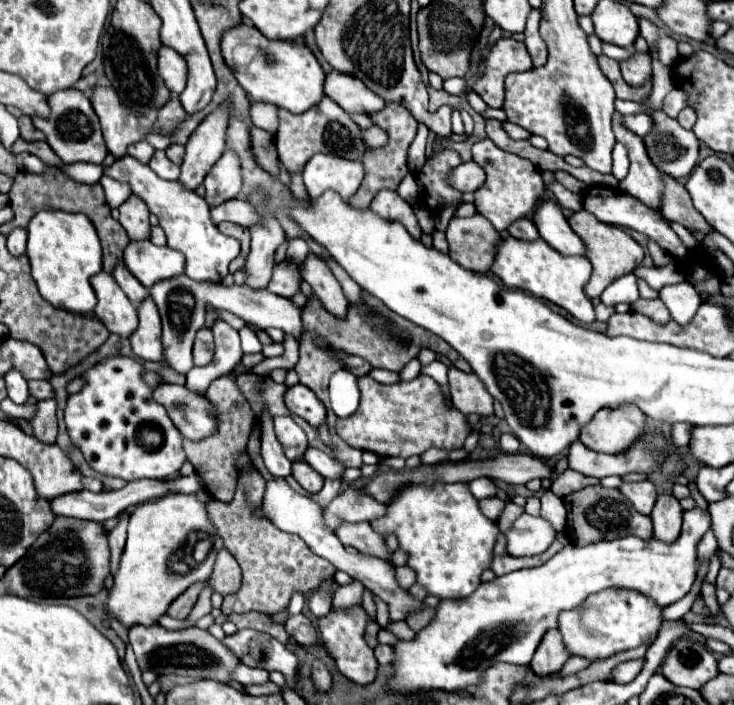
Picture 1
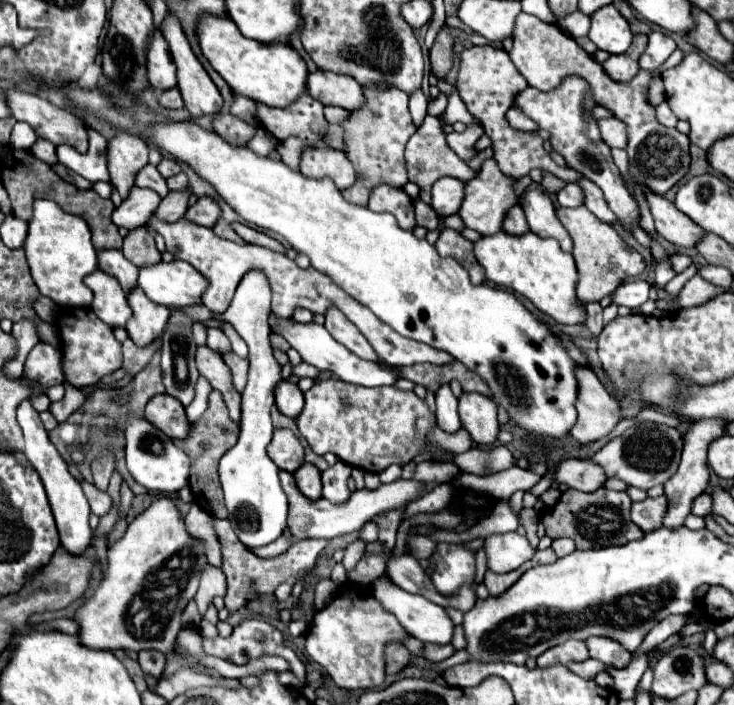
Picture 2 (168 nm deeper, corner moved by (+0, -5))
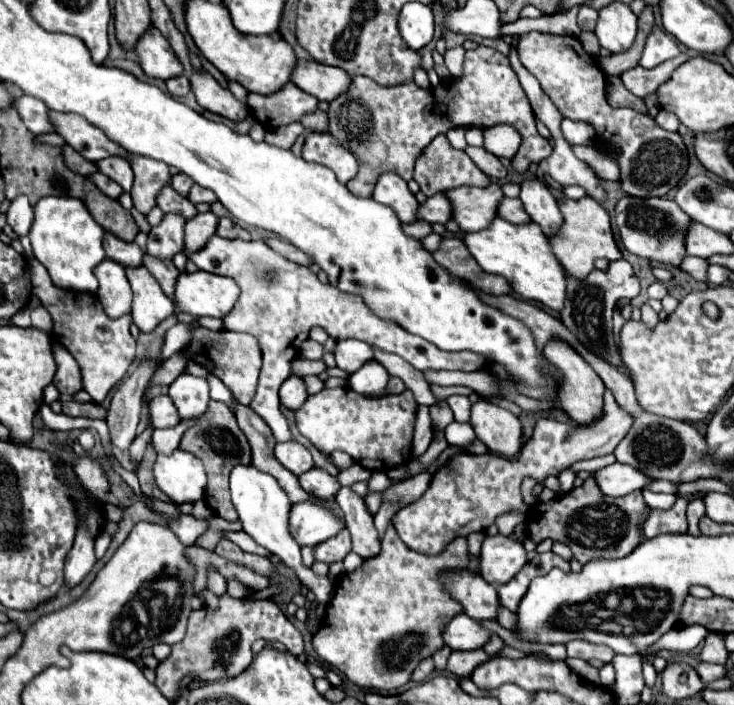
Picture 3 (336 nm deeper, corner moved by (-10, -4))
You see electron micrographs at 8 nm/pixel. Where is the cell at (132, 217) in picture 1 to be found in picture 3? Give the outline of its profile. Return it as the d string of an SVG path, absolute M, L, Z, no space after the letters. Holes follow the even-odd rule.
M143 257L143 265L151 271L151 275L159 281L163 293L175 303L175 283L177 283L177 277L179 277L179 271L177 267L173 265L173 261L155 261L151 257Z

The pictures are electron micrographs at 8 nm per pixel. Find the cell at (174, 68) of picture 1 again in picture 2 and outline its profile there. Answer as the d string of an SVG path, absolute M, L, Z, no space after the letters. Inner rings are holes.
M155 30L151 36L151 44L149 44L149 52L147 52L147 76L155 90L165 92L165 90L171 90L177 86L175 64L171 60L167 42L159 30Z

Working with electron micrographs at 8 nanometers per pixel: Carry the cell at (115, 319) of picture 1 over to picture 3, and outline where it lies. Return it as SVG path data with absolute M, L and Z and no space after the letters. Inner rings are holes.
M105 259L93 269L99 289L97 297L109 317L121 317L123 313L131 311L133 293L129 287L129 281L125 277L125 269L121 265L115 265L115 261Z

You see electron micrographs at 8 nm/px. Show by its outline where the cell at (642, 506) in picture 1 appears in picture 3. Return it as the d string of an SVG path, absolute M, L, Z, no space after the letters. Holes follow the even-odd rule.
M677 497L675 505L669 511L657 511L653 509L649 519L645 521L645 537L657 537L663 533L687 533L687 501L683 497Z

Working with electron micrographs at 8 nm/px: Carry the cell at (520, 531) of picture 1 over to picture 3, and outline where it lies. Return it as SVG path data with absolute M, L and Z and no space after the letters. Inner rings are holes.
M487 535L481 547L481 571L479 575L491 585L503 585L519 573L527 563L527 553L521 543L503 537Z

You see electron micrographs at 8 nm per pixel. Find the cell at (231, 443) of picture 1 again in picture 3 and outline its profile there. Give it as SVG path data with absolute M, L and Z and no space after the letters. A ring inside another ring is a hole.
M209 401L209 407L203 413L203 417L199 417L197 423L193 427L189 427L187 433L183 433L179 449L193 453L195 457L199 457L205 463L207 477L209 477L205 501L213 509L213 513L227 521L237 521L237 511L235 511L235 507L231 503L231 495L229 495L229 473L239 463L241 465L251 463L251 449L249 449L245 433L239 429L237 419L227 409L227 405L223 405L219 401Z

